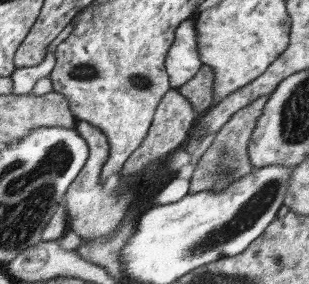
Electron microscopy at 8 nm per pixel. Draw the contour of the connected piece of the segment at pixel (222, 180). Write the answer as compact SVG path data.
M266 96L254 100L245 108L235 112L221 130L218 130L213 136L212 142L210 142L210 145L204 150L203 155L198 160L188 193L218 192L224 189L226 185L230 185L230 183L253 171L254 166L251 164L250 156L248 156L248 143L250 143L250 135L252 135L252 131L256 127L256 119L262 115L262 109L264 109L268 100L269 98Z

